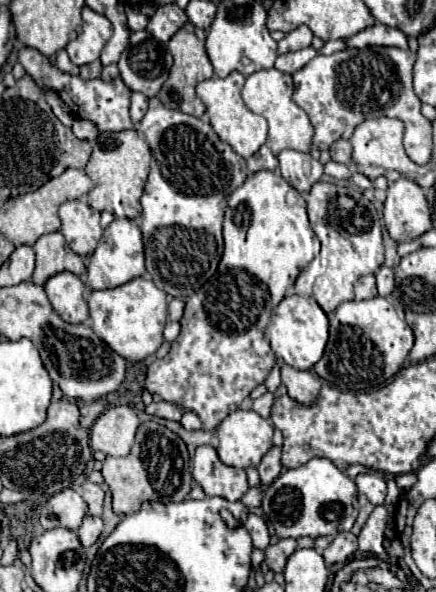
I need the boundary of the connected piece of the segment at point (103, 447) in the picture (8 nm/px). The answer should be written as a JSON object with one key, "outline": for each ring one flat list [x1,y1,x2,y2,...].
{"outline":[[109,407,93,423,89,433,89,445,93,451,103,451,105,455,127,455,131,451,137,427,139,419,131,407]]}

